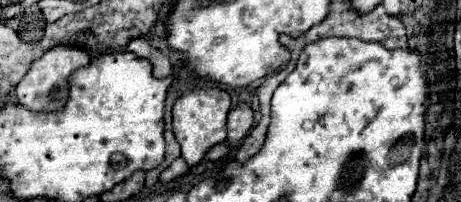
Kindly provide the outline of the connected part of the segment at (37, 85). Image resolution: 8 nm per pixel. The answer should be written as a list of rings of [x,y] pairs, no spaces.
[[[56,45],[52,47],[52,51],[44,53],[40,59],[36,59],[32,63],[32,67],[28,69],[28,73],[24,75],[24,79],[18,83],[16,87],[16,95],[18,101],[34,111],[58,111],[66,105],[68,99],[68,77],[72,71],[76,71],[78,67],[86,67],[90,63],[90,55],[84,53],[84,49],[76,47],[76,45]]]

